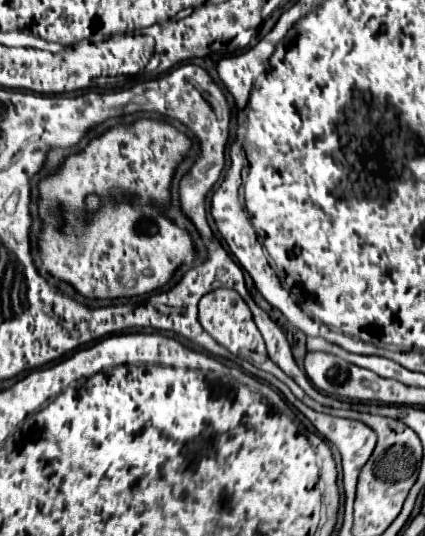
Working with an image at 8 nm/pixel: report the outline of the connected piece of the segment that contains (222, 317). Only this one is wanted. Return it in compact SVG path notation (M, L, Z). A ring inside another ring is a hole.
M216 289L216 291L206 293L206 295L200 299L200 305L198 305L198 321L200 321L200 325L204 327L204 331L206 331L218 345L222 345L224 349L228 349L232 355L236 355L236 357L240 357L240 359L244 359L244 361L250 361L254 367L258 367L258 369L262 369L262 371L268 371L268 373L272 373L274 377L278 377L282 383L286 383L286 385L290 387L290 391L292 391L302 403L306 403L306 405L312 407L314 411L320 411L320 413L322 413L322 409L326 409L324 405L320 405L320 403L316 403L314 399L310 399L276 363L270 361L270 357L268 357L268 353L266 353L266 347L264 347L264 339L262 339L258 327L256 327L256 323L252 321L252 313L248 311L248 305L244 303L244 299L240 299L240 295L236 295L236 291L232 291L232 289Z

